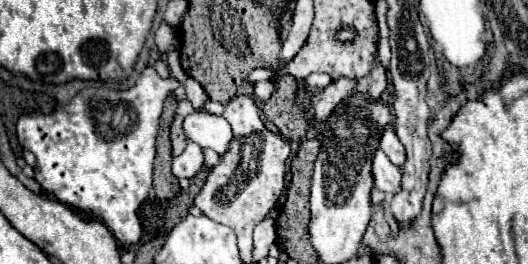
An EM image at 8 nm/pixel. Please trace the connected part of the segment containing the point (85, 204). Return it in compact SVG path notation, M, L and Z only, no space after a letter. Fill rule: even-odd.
M146 66L142 72L140 72L140 78L138 82L128 88L128 90L108 90L108 88L84 88L82 92L78 92L68 104L62 104L58 106L54 112L50 114L24 114L18 118L18 124L16 124L16 136L18 136L18 142L24 150L30 150L34 156L36 156L36 168L34 168L34 180L48 192L48 194L54 194L60 202L68 204L68 206L74 206L78 210L84 210L88 214L92 214L94 218L102 220L108 230L114 234L114 238L118 240L118 244L122 246L130 246L130 244L136 244L140 240L140 234L142 234L142 226L140 226L140 220L136 216L136 210L140 208L140 204L148 198L148 192L152 190L152 166L154 166L154 154L156 154L156 132L158 132L158 120L160 120L160 114L162 114L162 104L164 104L164 98L171 95L175 98L173 91L177 88L178 82L173 78L160 78L158 72L152 68L152 66Z

